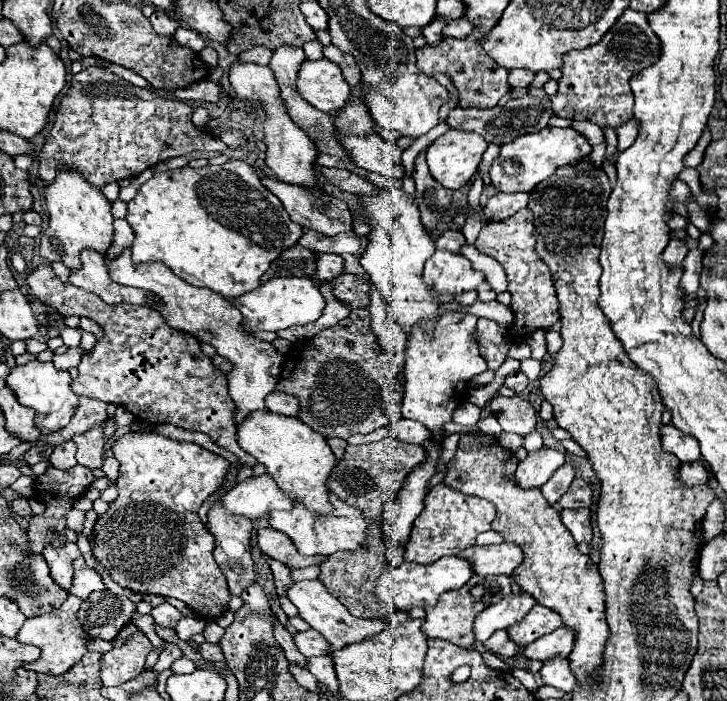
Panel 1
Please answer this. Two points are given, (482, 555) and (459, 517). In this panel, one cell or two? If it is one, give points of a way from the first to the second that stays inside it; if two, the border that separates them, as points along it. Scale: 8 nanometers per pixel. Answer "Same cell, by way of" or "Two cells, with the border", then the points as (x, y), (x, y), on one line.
Two cells, with the border (458, 555), (463, 550), (466, 550), (467, 548), (476, 545)

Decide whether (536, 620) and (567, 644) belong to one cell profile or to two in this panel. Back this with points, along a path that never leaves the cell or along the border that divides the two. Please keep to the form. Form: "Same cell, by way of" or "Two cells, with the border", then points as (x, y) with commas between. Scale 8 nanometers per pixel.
Two cells, with the border (521, 650), (531, 644), (531, 642), (535, 642), (535, 640), (551, 634), (551, 632), (555, 632), (562, 625)

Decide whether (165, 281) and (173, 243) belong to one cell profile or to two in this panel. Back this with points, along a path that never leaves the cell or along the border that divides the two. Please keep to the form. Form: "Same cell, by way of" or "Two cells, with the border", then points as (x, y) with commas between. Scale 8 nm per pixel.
Two cells, with the border (130, 249), (131, 260), (136, 265), (163, 263), (181, 280), (196, 287), (212, 290), (230, 299)

